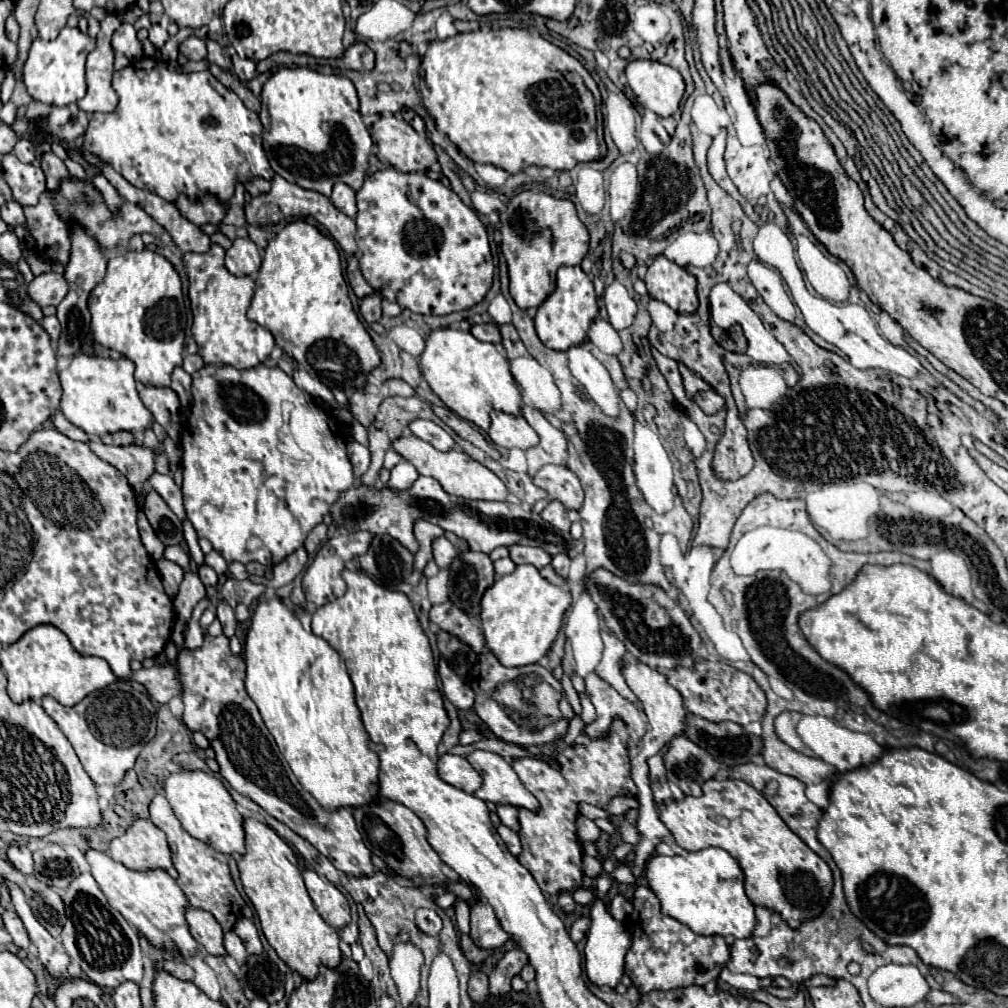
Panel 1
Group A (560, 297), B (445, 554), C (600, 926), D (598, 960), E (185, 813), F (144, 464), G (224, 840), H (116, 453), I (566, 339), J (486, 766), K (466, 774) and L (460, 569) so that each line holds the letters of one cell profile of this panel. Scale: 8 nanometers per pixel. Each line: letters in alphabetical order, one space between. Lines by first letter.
A I
B
C D
E G
F H
J
K
L

